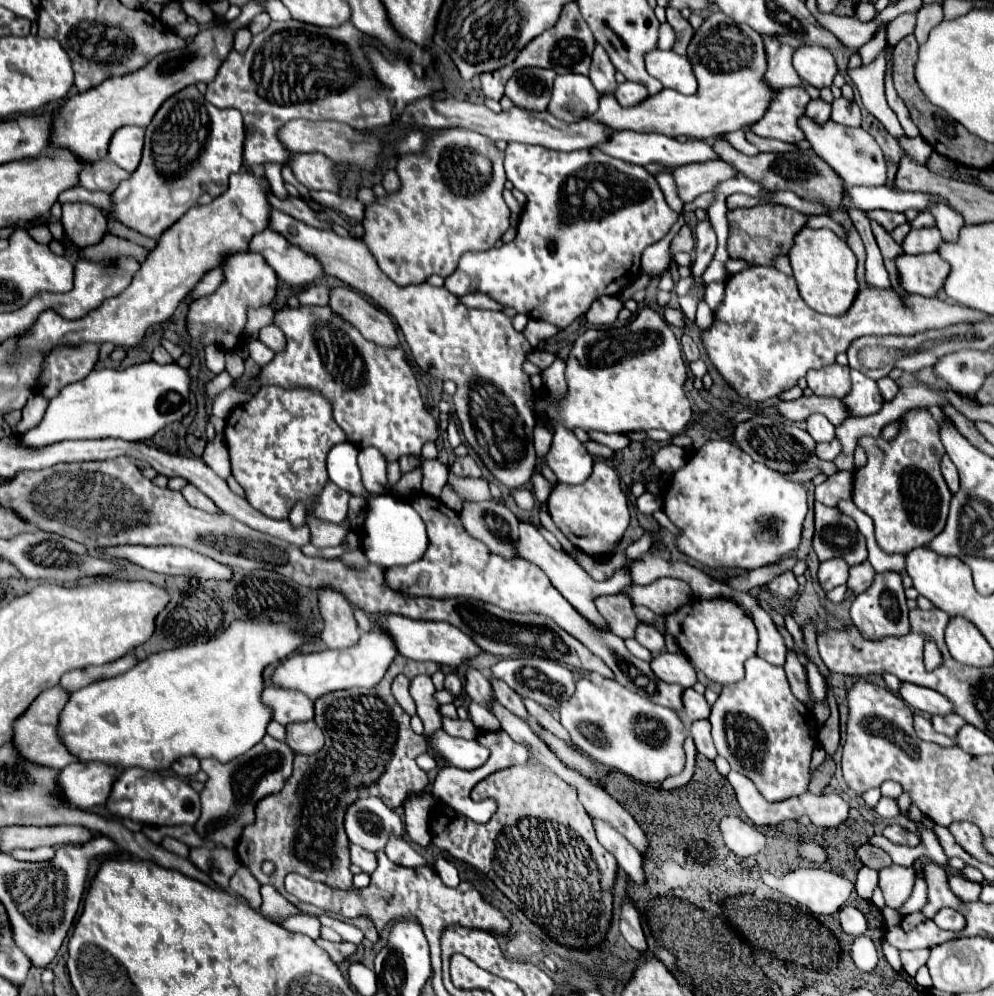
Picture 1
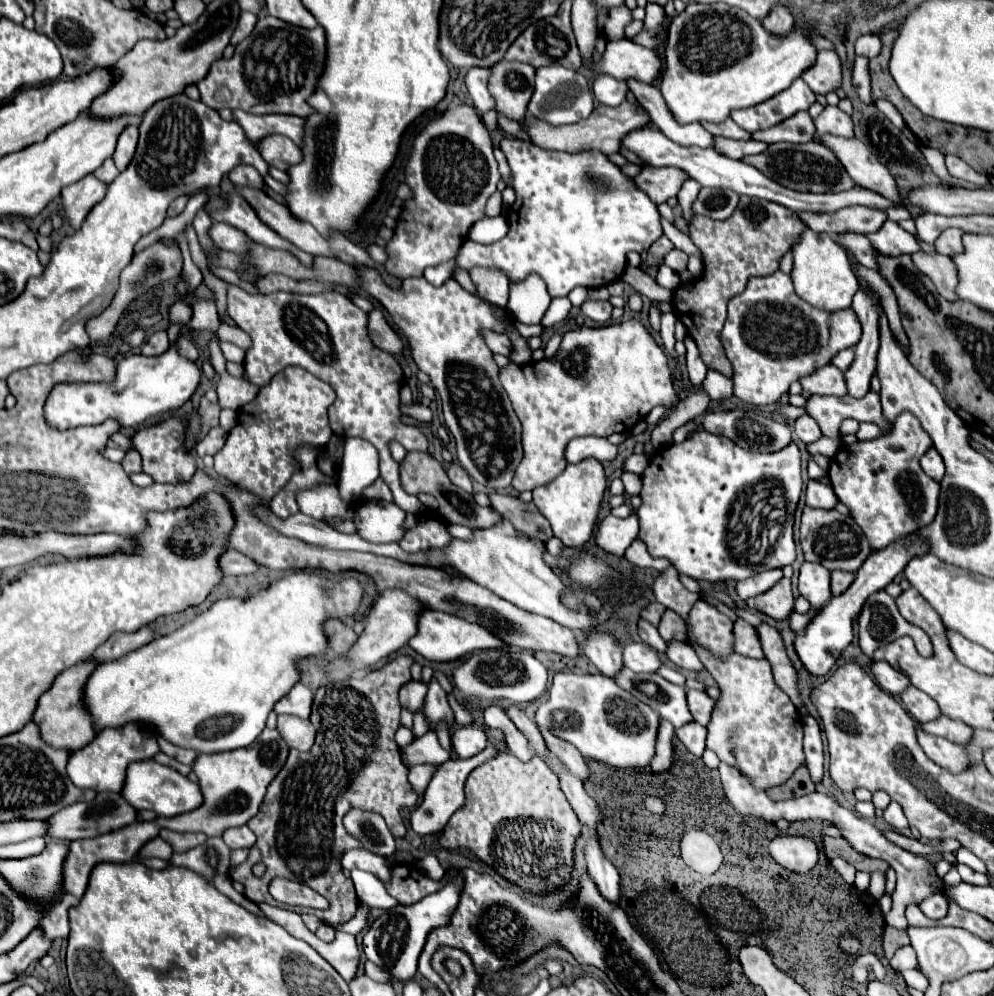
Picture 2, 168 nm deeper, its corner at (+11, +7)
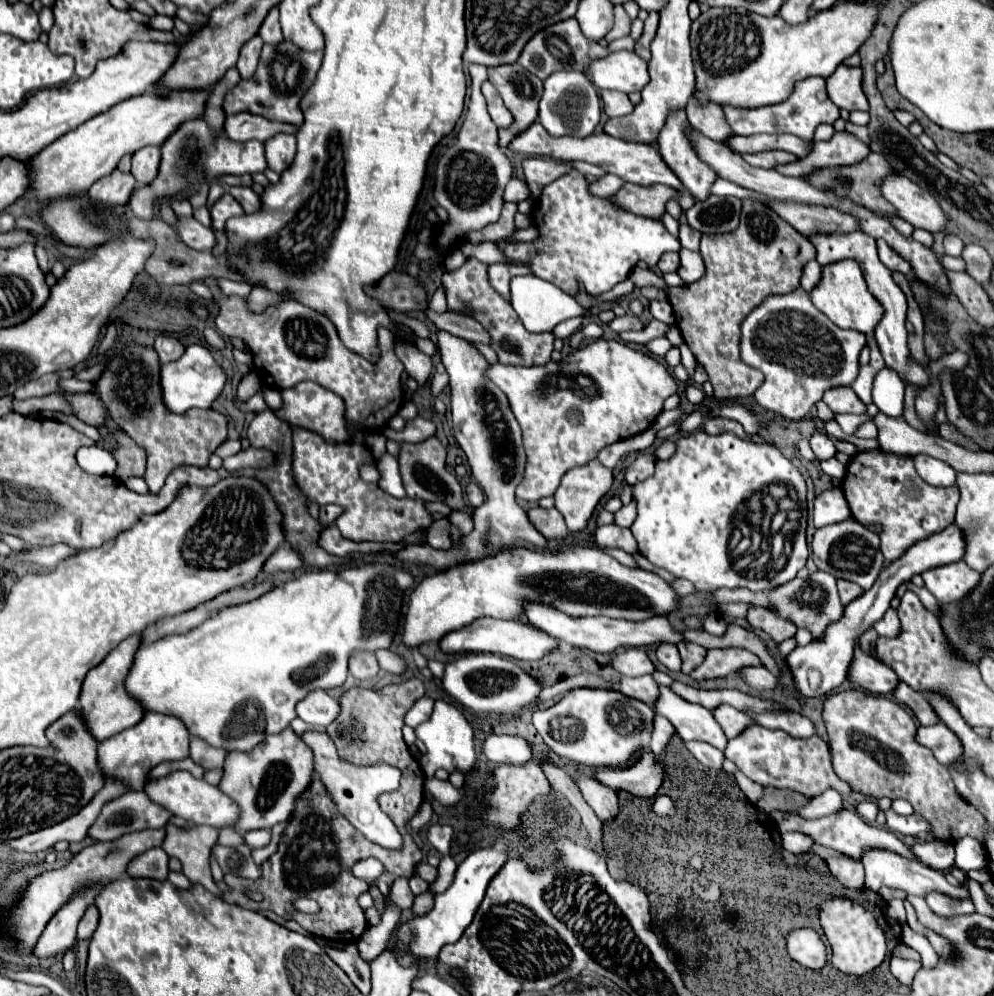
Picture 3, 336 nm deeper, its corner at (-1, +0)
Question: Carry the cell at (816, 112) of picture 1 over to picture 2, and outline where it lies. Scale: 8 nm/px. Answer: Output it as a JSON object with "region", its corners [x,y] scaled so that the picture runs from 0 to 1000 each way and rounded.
{"region":[[[803,112],[803,116],[797,116],[795,120],[789,120],[779,129],[759,133],[757,141],[765,141],[771,145],[779,145],[779,143],[807,145],[807,143],[815,143],[817,135],[819,135],[817,118],[813,116],[813,112]]]}

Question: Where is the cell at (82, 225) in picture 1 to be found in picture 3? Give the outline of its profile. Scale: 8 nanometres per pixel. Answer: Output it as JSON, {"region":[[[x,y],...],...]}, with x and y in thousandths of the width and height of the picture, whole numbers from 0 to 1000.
{"region":[[[119,170],[105,180],[99,180],[91,190],[89,198],[95,202],[103,202],[109,208],[125,206],[135,190],[135,178],[131,174],[121,174]]]}

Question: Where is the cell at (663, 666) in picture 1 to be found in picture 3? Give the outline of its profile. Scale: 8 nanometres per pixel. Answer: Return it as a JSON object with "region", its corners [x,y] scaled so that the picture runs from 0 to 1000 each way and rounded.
{"region":[[[630,652],[624,658],[616,658],[616,670],[624,678],[632,678],[632,680],[656,678],[660,674],[648,652]]]}

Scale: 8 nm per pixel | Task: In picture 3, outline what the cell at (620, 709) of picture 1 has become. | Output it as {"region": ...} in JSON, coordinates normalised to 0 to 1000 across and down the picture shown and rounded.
{"region":[[[581,690],[553,712],[537,714],[535,724],[559,758],[590,770],[626,772],[634,768],[642,754],[654,752],[658,714],[650,706],[626,698],[622,692]]]}

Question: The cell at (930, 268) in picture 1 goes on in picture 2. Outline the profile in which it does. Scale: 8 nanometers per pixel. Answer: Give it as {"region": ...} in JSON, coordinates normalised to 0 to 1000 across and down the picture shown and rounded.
{"region":[[[922,253],[922,255],[918,255],[918,261],[924,267],[924,271],[942,285],[942,291],[948,299],[952,299],[954,303],[964,301],[964,297],[960,293],[964,287],[964,273],[962,273],[958,259],[948,257],[948,255],[936,257],[930,253]]]}

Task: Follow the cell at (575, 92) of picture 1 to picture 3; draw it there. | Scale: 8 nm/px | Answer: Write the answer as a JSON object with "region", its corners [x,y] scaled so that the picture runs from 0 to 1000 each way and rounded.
{"region":[[[561,71],[553,75],[547,81],[547,95],[543,99],[543,113],[541,121],[547,126],[547,130],[553,136],[565,138],[565,136],[581,136],[590,138],[598,132],[606,115],[604,95],[598,89],[598,85],[588,77],[588,73],[581,71]]]}

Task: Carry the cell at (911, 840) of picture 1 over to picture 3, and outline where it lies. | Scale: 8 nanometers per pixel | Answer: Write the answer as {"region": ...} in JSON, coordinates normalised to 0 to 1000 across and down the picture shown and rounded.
{"region":[[[942,842],[924,844],[918,848],[918,856],[924,860],[924,864],[944,874],[952,874],[960,870],[960,848],[958,846],[942,844]]]}

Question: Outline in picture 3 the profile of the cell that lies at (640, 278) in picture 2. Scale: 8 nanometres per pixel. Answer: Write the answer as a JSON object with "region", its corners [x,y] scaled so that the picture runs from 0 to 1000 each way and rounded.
{"region":[[[652,286],[652,288],[646,288],[644,292],[646,292],[646,296],[648,296],[652,302],[658,302],[658,300],[672,302],[672,296],[670,296],[670,292],[668,292],[668,290],[662,290],[662,288],[656,288],[656,286]]]}

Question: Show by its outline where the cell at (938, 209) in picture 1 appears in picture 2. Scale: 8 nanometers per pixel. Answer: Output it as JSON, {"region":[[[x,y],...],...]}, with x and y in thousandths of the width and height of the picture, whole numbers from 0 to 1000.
{"region":[[[954,229],[952,233],[948,233],[948,237],[940,243],[940,249],[942,253],[950,255],[950,257],[962,257],[966,255],[970,249],[968,249],[968,231],[962,231],[962,229]]]}

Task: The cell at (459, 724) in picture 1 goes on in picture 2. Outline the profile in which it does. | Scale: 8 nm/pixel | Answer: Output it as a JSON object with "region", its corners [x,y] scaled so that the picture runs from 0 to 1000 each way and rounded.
{"region":[[[435,733],[404,753],[404,763],[410,771],[419,767],[447,767],[453,760],[454,757],[443,749],[440,737]]]}

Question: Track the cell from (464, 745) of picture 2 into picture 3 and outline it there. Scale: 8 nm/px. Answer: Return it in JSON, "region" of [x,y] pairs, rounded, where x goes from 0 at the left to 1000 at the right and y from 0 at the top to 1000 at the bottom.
{"region":[[[493,736],[485,746],[483,754],[489,758],[491,764],[505,768],[525,768],[535,762],[535,752],[529,742],[515,740],[515,738],[499,738]]]}

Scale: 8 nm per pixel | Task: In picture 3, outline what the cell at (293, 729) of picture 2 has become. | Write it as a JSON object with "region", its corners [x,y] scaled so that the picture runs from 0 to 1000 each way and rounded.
{"region":[[[322,734],[304,736],[304,744],[316,754],[316,772],[324,780],[334,804],[340,810],[340,814],[360,834],[364,834],[372,844],[376,844],[376,846],[380,846],[384,850],[402,852],[404,850],[404,840],[402,840],[398,828],[392,824],[392,820],[380,808],[380,800],[384,796],[394,796],[394,794],[400,792],[402,774],[398,770],[394,770],[394,768],[388,768],[388,766],[378,766],[378,768],[370,768],[370,770],[358,770],[358,768],[354,768],[350,764],[342,764],[334,742],[328,736],[322,736]]]}

